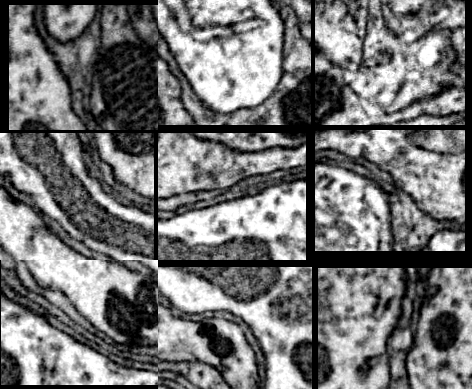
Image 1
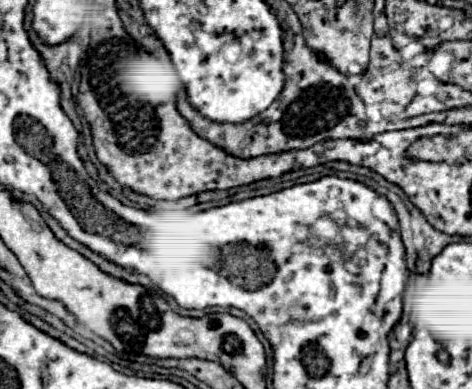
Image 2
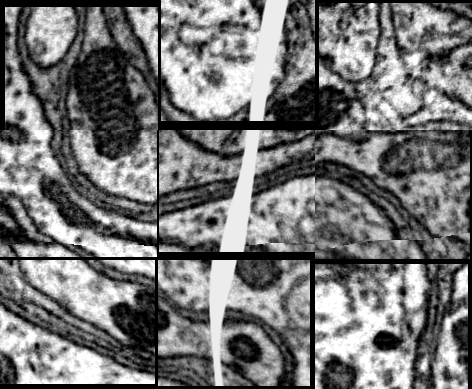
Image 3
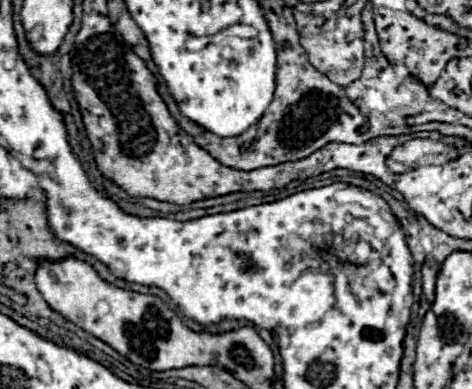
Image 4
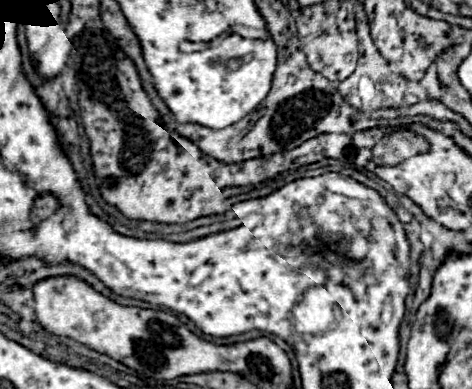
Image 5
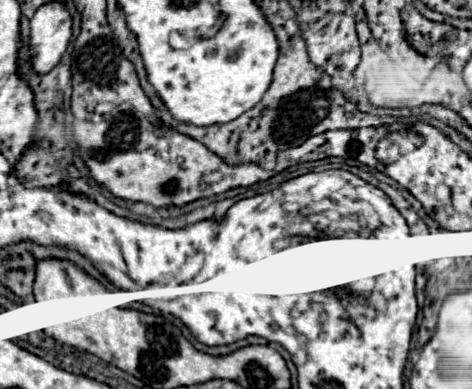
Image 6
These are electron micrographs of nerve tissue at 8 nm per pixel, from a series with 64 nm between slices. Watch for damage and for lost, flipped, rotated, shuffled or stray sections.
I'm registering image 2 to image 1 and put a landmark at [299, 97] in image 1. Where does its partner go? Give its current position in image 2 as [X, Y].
[303, 102]

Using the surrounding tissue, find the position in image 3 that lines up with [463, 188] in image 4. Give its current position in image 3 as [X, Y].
[458, 196]

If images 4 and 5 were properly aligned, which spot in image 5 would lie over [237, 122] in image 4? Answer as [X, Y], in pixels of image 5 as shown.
[229, 112]

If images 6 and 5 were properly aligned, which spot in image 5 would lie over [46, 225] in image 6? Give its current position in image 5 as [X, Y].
[53, 256]

